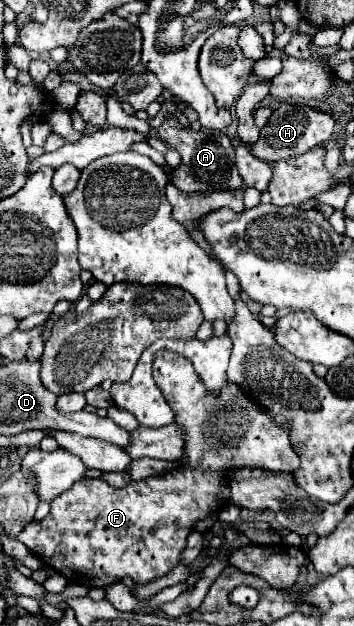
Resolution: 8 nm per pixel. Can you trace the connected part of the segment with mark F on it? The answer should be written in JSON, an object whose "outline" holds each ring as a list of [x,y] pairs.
{"outline":[[[174,352],[156,354],[154,380],[174,412],[174,422],[182,426],[184,454],[178,460],[180,466],[176,466],[172,474],[160,474],[160,478],[144,478],[138,482],[130,480],[122,488],[112,488],[100,478],[82,478],[50,502],[50,512],[42,522],[30,522],[18,536],[34,556],[72,584],[106,588],[124,578],[132,578],[136,584],[148,584],[166,576],[180,562],[186,538],[196,528],[196,522],[216,516],[228,506],[230,480],[236,468],[248,466],[268,472],[292,472],[300,466],[300,456],[294,452],[290,442],[290,424],[278,424],[272,414],[268,414],[260,404],[254,404],[250,394],[244,388],[238,388],[238,384],[228,382],[218,390],[218,394],[210,396],[188,358]]]}

